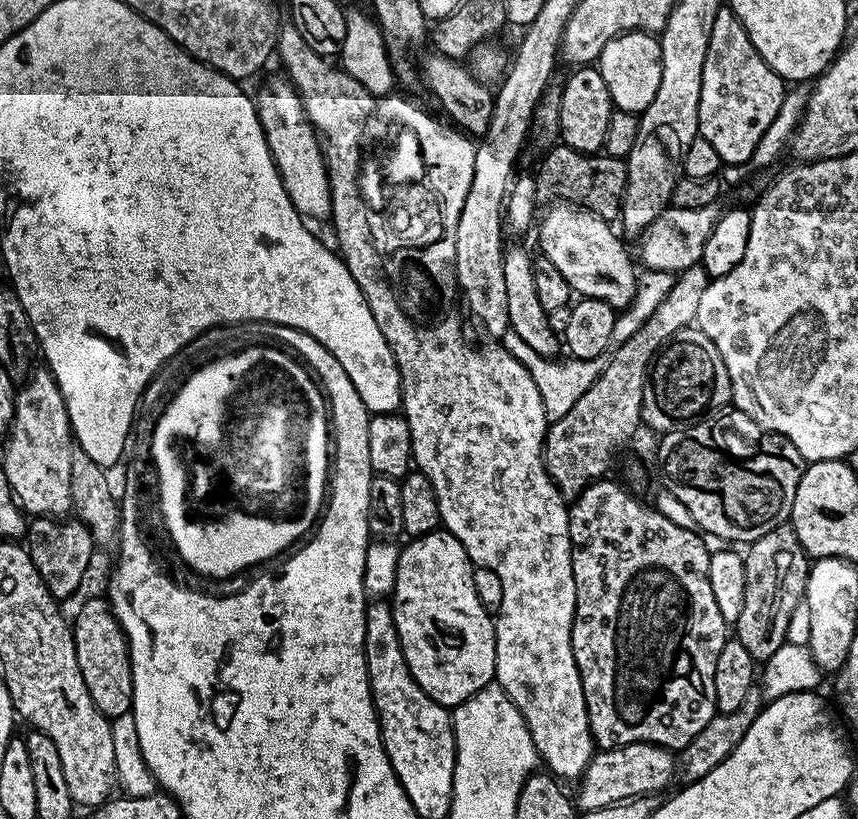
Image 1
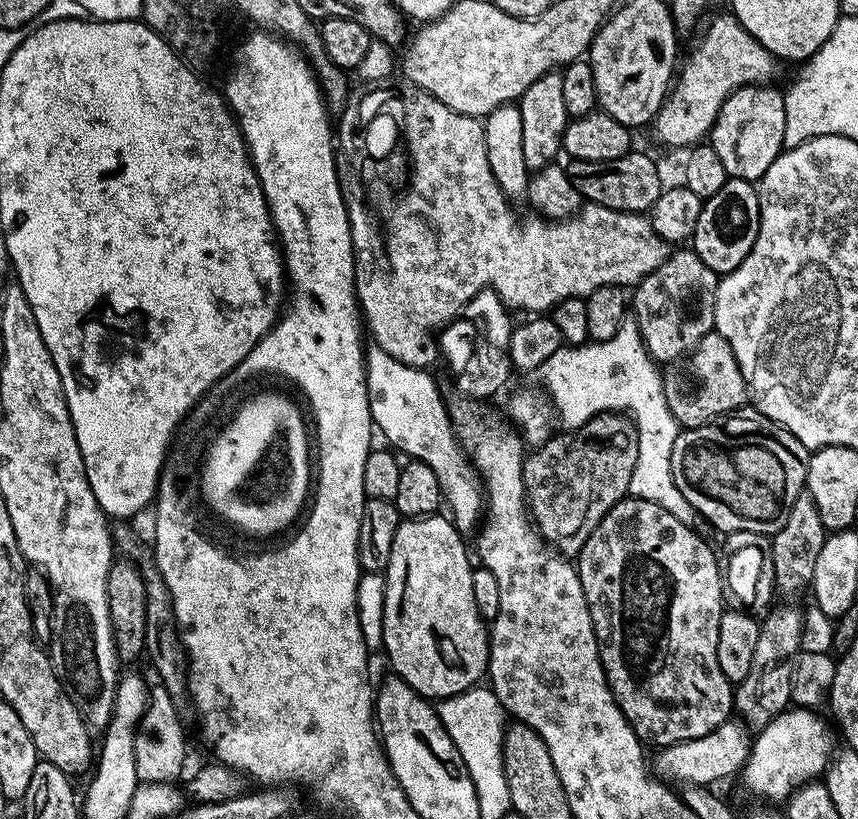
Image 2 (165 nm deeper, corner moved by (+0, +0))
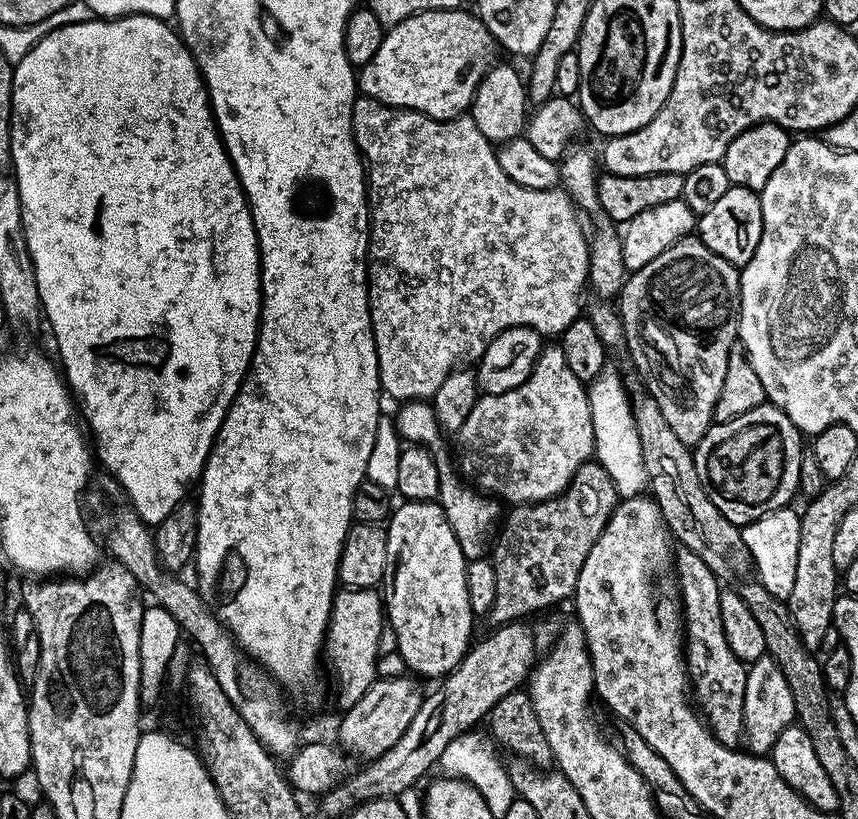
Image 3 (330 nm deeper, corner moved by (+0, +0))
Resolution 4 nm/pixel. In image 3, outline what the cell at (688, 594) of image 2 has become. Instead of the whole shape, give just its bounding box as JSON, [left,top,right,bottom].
[674,548,748,748]

